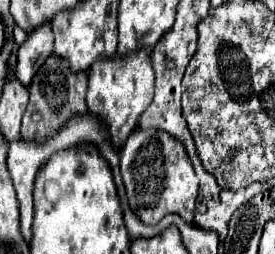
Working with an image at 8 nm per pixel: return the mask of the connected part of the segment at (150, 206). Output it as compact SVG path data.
M136 128L120 150L120 170L128 192L130 208L146 224L158 224L164 214L180 214L192 222L198 196L198 176L180 140L160 128Z

